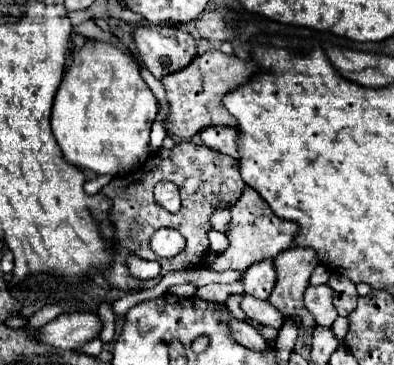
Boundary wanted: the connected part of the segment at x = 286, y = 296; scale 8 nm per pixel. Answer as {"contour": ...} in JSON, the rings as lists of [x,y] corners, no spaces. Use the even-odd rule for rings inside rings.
{"contour":[[[289,248],[281,252],[275,260],[277,282],[269,296],[269,302],[287,318],[293,318],[305,328],[307,334],[313,334],[315,320],[303,304],[303,292],[309,286],[309,276],[319,264],[315,250],[311,248]]]}

